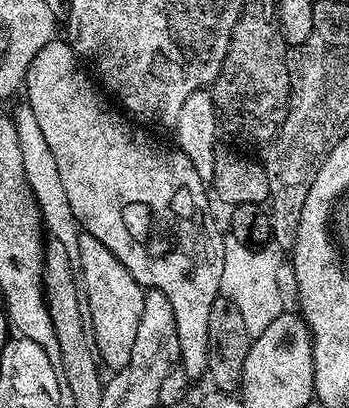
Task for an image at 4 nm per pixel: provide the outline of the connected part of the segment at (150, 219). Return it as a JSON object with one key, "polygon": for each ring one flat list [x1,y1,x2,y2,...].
{"polygon":[[53,38,47,45,43,45,43,49,39,49,39,53,35,53,35,61,31,61,31,65,27,69,23,84,24,98,29,104,31,113,35,113,36,119,39,120,39,129,47,141,47,146,51,149,51,154,55,156,55,165,59,168,59,177,63,180,63,190,67,193,67,202,71,205,71,213,75,213,77,218,78,228,86,235,99,237,99,241,103,241,103,245,107,245,107,249,111,249,111,253,115,253,115,257,119,257,119,261,123,261,123,265,127,265,131,277,135,277,135,281,139,281,142,287,159,289,159,293,163,293,166,295,167,301,171,301,171,310,175,313,175,334,179,337,180,370,184,372,189,381,194,381,200,375,202,378,209,369,209,334,207,329,211,325,211,305,215,305,215,301,221,295,221,282,223,281,223,239,222,236,217,236,215,230,206,229,209,225,209,199,211,200,206,180,201,179,199,173,195,173,195,165,191,165,191,161,187,161,187,153,177,150,173,145,160,147,147,132,140,131,140,129,145,129,126,118,106,98,102,88,91,78,90,72,84,66,77,67,77,63,79,64,79,57,73,52,71,44,64,38]]}

